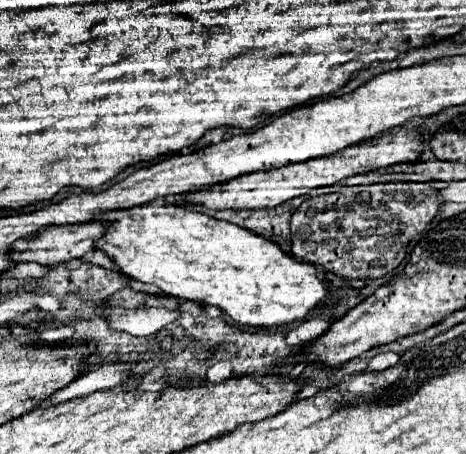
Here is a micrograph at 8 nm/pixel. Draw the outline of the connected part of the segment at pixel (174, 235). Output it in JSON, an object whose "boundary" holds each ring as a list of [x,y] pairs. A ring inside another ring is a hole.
{"boundary":[[[162,198],[134,206],[128,210],[112,210],[96,220],[114,222],[112,228],[100,238],[96,248],[100,248],[108,258],[112,258],[124,274],[134,280],[156,284],[164,294],[176,296],[182,300],[192,300],[198,304],[210,304],[220,308],[236,324],[244,326],[264,326],[276,328],[286,326],[296,320],[304,320],[320,302],[328,298],[328,284],[318,276],[318,266],[302,262],[280,250],[278,244],[258,236],[246,228],[240,228],[226,220],[216,220],[212,216],[194,212],[186,206],[164,202]]]}

